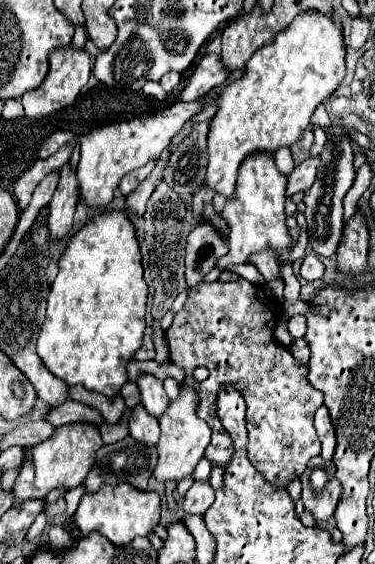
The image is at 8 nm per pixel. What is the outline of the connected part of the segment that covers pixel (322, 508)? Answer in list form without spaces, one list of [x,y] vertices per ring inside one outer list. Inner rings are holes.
[[[313,458],[307,466],[307,472],[301,476],[301,486],[303,486],[303,504],[305,504],[305,510],[313,514],[315,522],[319,524],[325,524],[333,518],[335,514],[335,506],[339,504],[339,498],[341,498],[341,486],[339,486],[339,480],[333,476],[333,466],[325,466],[325,462],[321,458]],[[315,468],[325,468],[327,470],[327,488],[323,490],[323,494],[315,494],[313,488],[311,488],[311,482],[309,482],[309,476]]]

